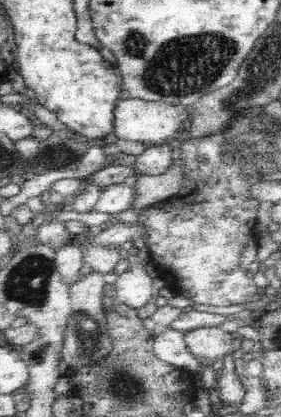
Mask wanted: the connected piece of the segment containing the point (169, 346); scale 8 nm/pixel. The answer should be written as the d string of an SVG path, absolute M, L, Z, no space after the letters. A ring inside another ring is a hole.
M165 329L154 337L156 356L169 365L194 371L198 363L187 349L185 332Z

